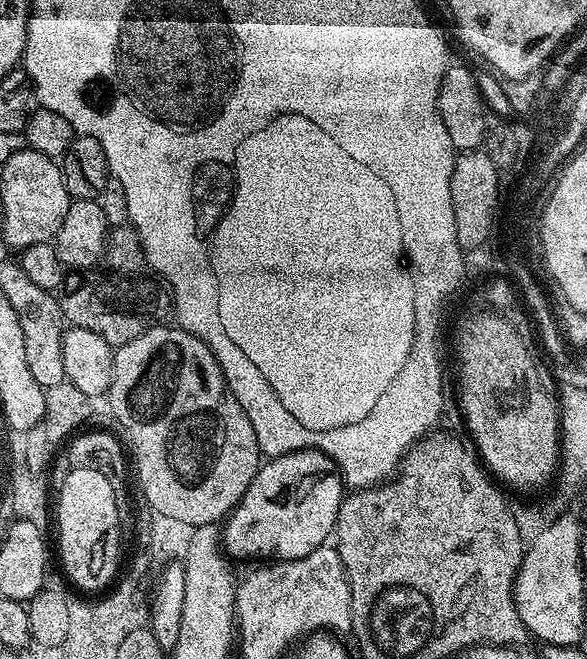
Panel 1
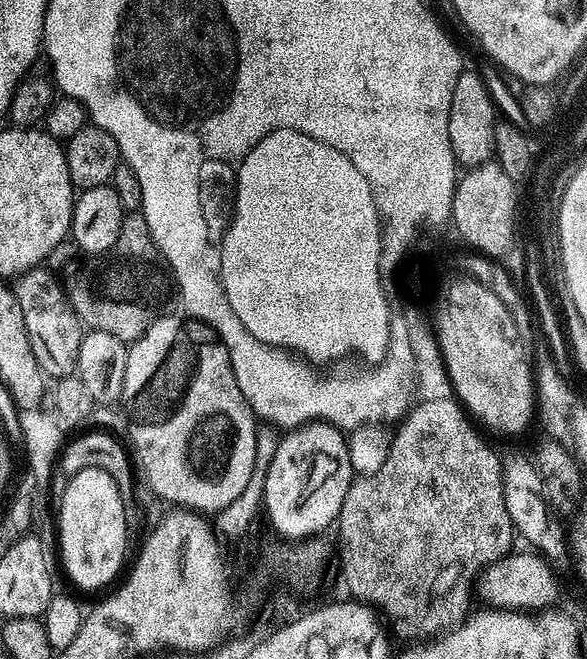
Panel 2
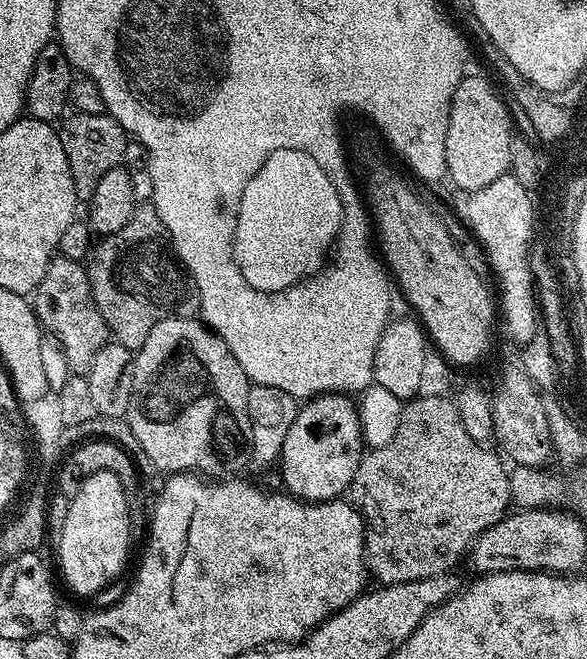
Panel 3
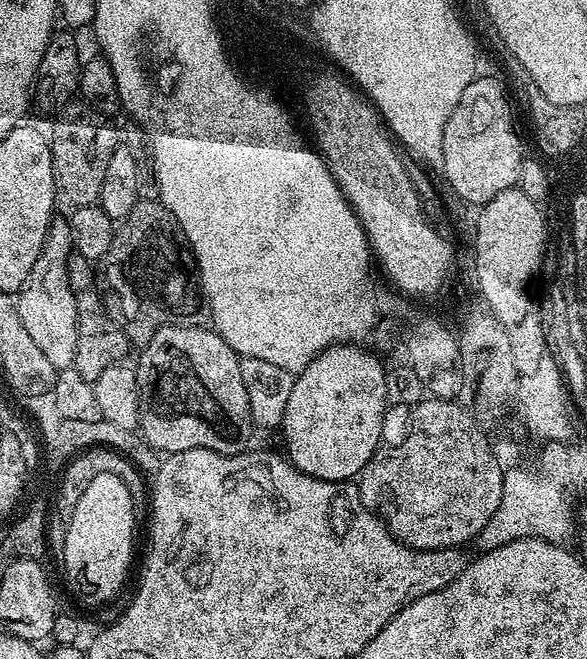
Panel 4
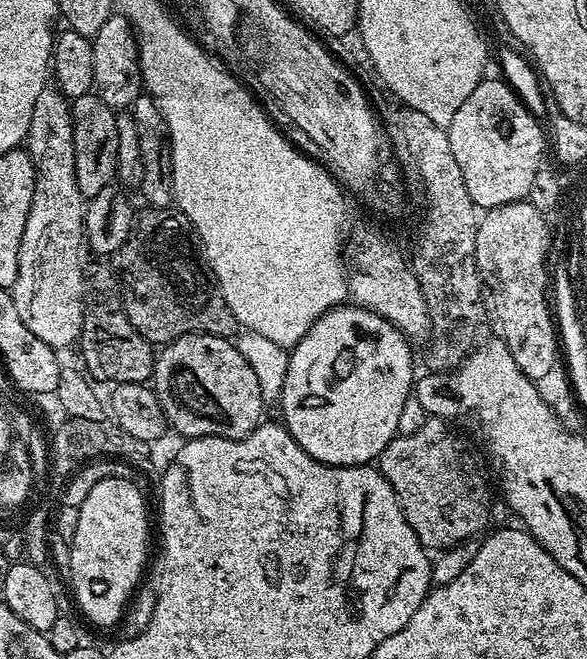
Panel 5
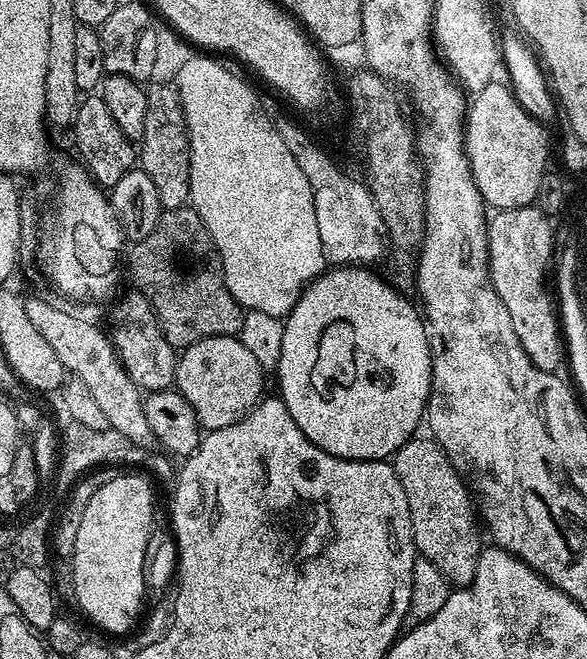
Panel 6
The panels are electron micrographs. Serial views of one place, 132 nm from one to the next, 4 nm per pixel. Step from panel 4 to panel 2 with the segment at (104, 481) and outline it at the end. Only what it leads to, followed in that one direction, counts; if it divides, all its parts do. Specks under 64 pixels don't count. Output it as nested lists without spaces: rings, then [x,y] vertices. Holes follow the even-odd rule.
[[[87,468],[78,470],[78,474],[67,477],[68,485],[60,496],[60,556],[64,559],[64,568],[68,576],[80,588],[100,588],[108,584],[120,572],[124,564],[124,555],[128,552],[130,533],[126,522],[126,510],[122,510],[122,494],[114,486],[114,478],[106,470]]]

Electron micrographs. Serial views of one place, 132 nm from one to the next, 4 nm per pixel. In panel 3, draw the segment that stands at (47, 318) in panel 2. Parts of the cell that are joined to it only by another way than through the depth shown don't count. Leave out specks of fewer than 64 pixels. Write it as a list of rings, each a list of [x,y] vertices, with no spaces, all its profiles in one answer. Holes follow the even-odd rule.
[[[57,255],[52,261],[48,276],[44,279],[43,296],[64,331],[64,340],[68,343],[66,353],[69,369],[75,375],[88,377],[98,354],[102,354],[102,350],[113,347],[114,344],[112,328],[106,322],[92,293],[88,268],[79,260]]]

